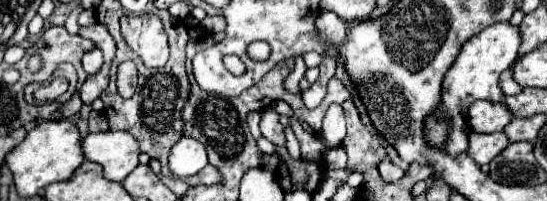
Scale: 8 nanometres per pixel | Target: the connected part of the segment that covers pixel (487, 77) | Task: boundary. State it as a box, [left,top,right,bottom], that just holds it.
[441,23,519,155]

